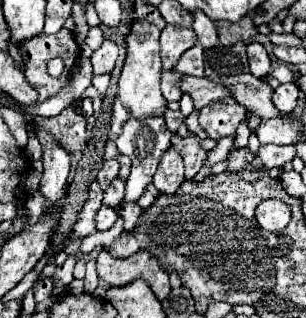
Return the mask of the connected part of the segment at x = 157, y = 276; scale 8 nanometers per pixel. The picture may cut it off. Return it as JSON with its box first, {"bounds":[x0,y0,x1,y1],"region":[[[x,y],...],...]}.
{"bounds":[97,247,171,301],"region":[[[103,247],[97,255],[97,273],[111,287],[125,287],[135,279],[143,279],[149,283],[151,291],[159,301],[163,301],[171,291],[169,273],[161,269],[159,261],[147,251],[135,253],[127,259],[119,259],[119,257],[113,257]]]}

